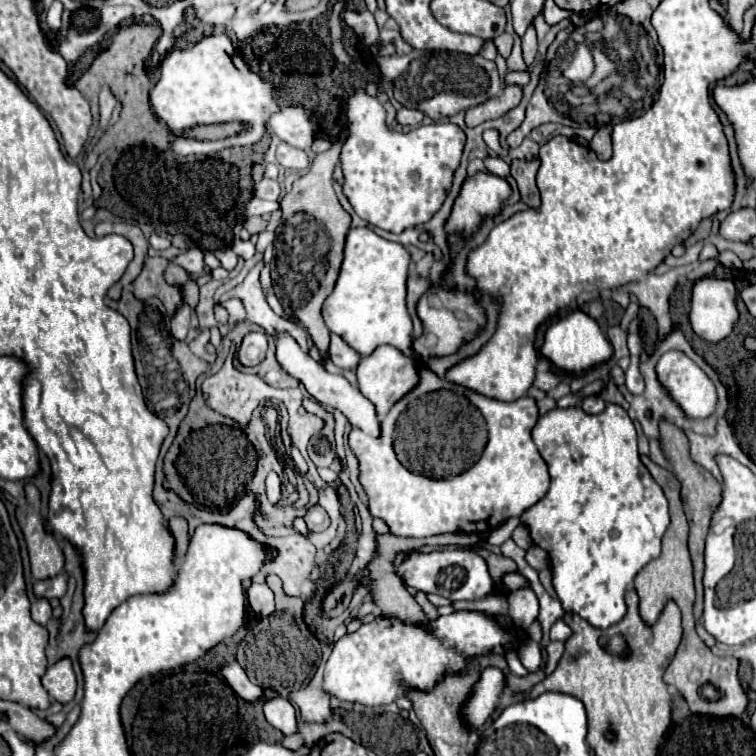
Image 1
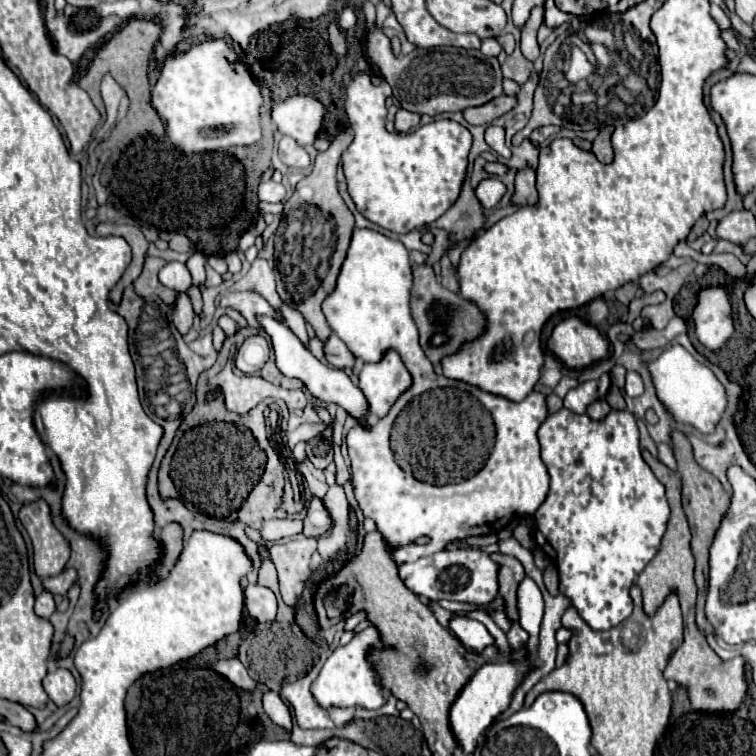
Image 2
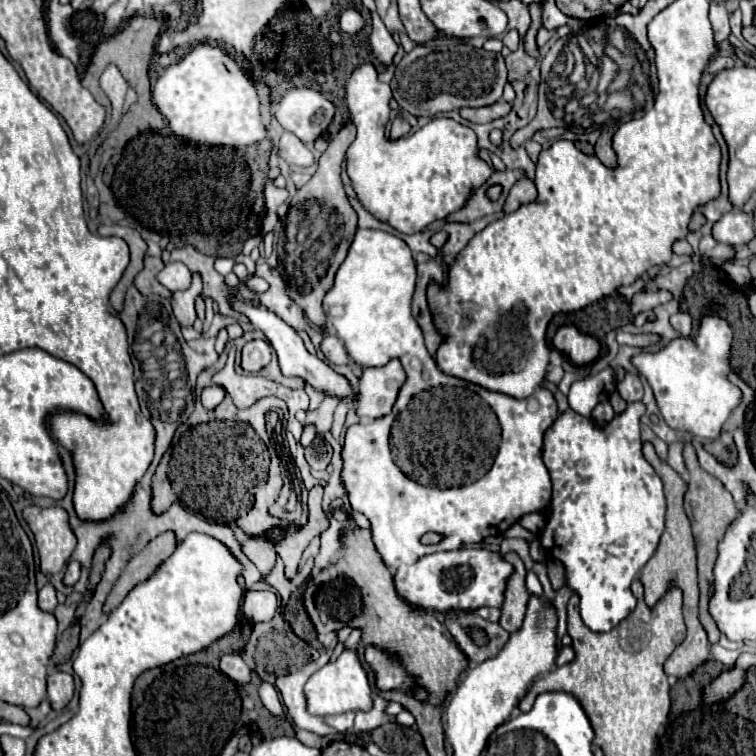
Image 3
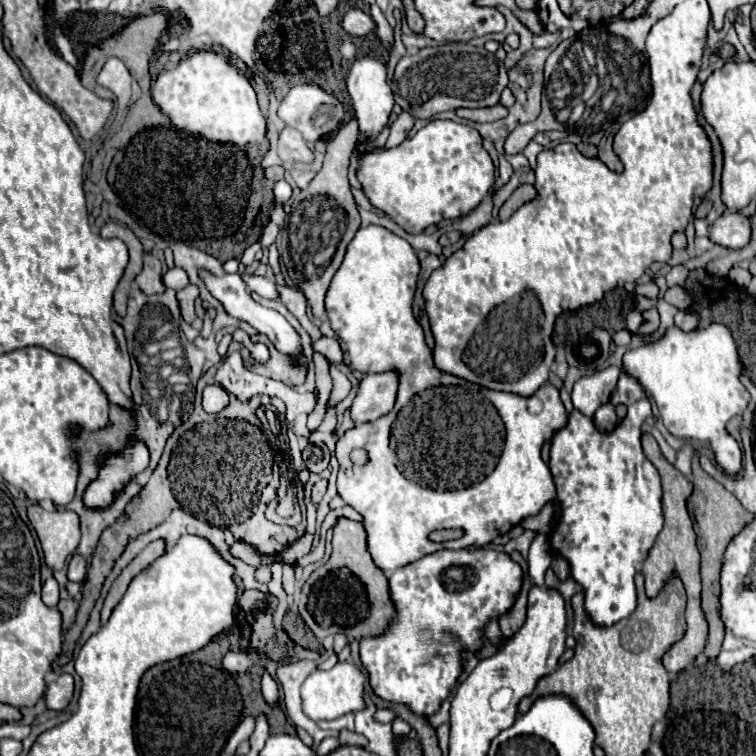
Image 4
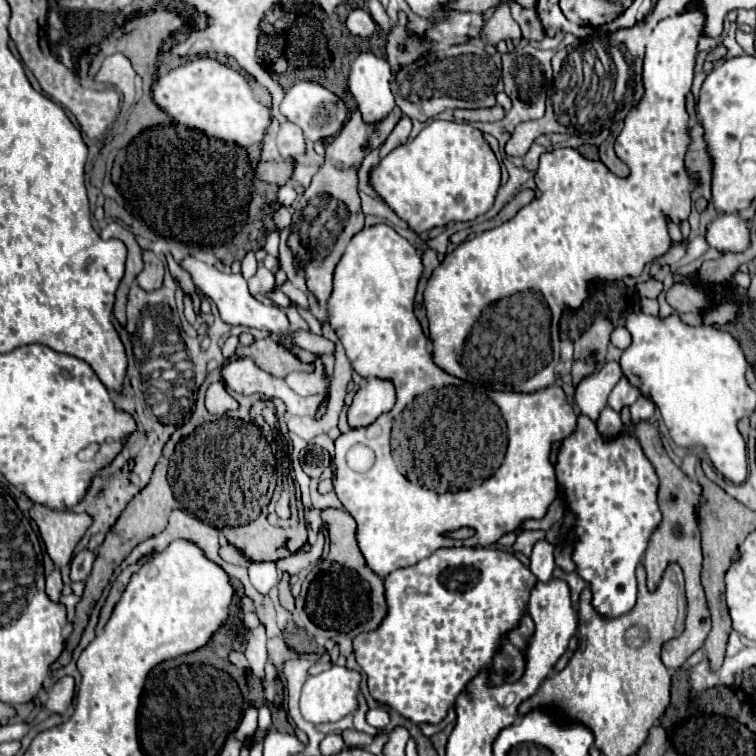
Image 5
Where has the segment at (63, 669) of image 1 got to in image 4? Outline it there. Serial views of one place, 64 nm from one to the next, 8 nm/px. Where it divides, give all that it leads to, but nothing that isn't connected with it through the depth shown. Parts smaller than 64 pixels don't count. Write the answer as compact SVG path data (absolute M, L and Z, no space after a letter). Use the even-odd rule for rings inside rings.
M60 674L54 682L48 684L44 700L50 710L64 710L72 700L72 694L74 694L74 678L70 674Z

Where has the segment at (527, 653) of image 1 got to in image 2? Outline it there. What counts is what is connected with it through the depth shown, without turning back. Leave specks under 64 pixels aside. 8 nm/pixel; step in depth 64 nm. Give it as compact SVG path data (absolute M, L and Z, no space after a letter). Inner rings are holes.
M524 578L520 582L518 592L516 592L516 606L518 606L518 622L530 634L528 644L532 644L532 652L536 652L536 648L538 648L536 630L540 628L544 602L542 602L542 594L540 594L538 586L530 578Z

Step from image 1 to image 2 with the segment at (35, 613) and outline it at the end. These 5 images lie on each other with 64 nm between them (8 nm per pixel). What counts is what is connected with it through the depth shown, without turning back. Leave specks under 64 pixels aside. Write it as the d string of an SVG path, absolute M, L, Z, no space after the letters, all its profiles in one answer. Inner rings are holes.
M42 592L38 598L36 598L36 604L34 604L34 612L36 616L40 618L50 618L54 614L54 598L50 592Z

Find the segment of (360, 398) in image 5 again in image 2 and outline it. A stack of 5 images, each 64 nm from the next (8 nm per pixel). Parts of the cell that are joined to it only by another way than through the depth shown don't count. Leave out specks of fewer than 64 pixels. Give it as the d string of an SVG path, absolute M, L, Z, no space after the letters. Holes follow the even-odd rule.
M392 350L384 352L382 360L364 364L358 376L360 390L364 392L370 406L370 414L378 418L384 418L398 396L406 392L412 384L410 372L404 368L400 356Z

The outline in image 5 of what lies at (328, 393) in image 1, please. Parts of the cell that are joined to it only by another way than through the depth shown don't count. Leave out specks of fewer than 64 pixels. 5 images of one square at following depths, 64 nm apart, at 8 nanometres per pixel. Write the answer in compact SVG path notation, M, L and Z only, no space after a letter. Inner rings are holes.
M186 258L182 262L182 268L186 272L190 272L194 284L206 294L212 298L212 302L218 306L220 310L220 316L224 322L228 324L244 324L244 326L250 326L250 328L256 328L256 330L262 330L262 332L268 332L272 334L278 342L282 342L284 338L284 332L288 332L288 318L286 314L274 306L274 304L262 304L258 302L250 292L248 292L248 284L244 280L242 274L222 274L218 272L214 266L198 260L198 258Z

